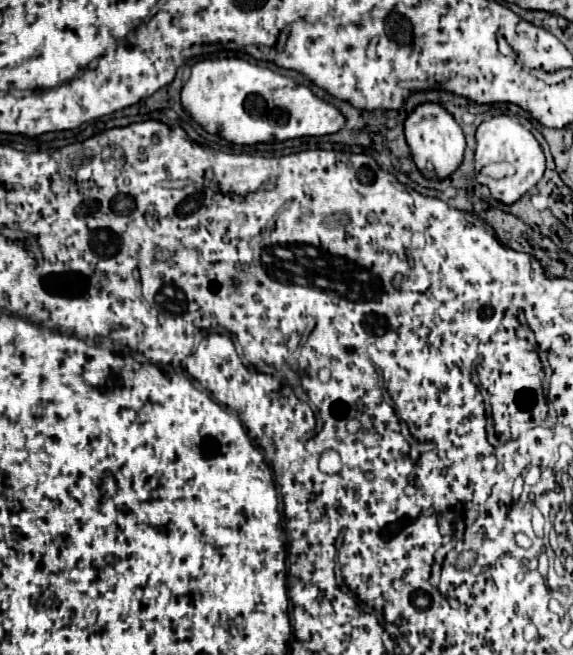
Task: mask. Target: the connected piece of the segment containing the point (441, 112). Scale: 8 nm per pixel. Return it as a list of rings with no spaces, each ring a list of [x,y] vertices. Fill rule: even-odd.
[[[430,102],[420,104],[408,116],[404,132],[406,132],[406,142],[412,150],[412,160],[424,178],[444,180],[452,172],[456,172],[458,166],[462,164],[464,146],[466,146],[462,128],[456,124],[454,116],[448,114],[440,104],[430,104]]]

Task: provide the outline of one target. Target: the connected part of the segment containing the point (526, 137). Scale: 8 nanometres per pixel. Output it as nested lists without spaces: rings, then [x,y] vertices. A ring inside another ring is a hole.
[[[494,116],[492,120],[488,122],[482,122],[476,130],[476,158],[474,158],[474,168],[476,168],[476,180],[484,186],[490,188],[490,194],[492,198],[496,198],[498,202],[502,204],[514,204],[518,202],[526,192],[530,192],[538,180],[544,175],[544,152],[540,148],[540,144],[536,142],[536,138],[532,136],[530,130],[526,130],[520,122],[516,122],[514,118],[510,116]],[[492,162],[510,162],[516,172],[514,176],[510,178],[504,178],[504,180],[492,180],[488,176],[484,176],[480,170],[486,166],[486,164],[492,164]]]

